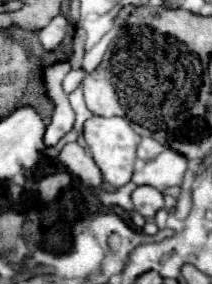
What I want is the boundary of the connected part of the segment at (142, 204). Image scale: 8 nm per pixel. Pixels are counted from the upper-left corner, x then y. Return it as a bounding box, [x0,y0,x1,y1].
[131,184,165,220]

